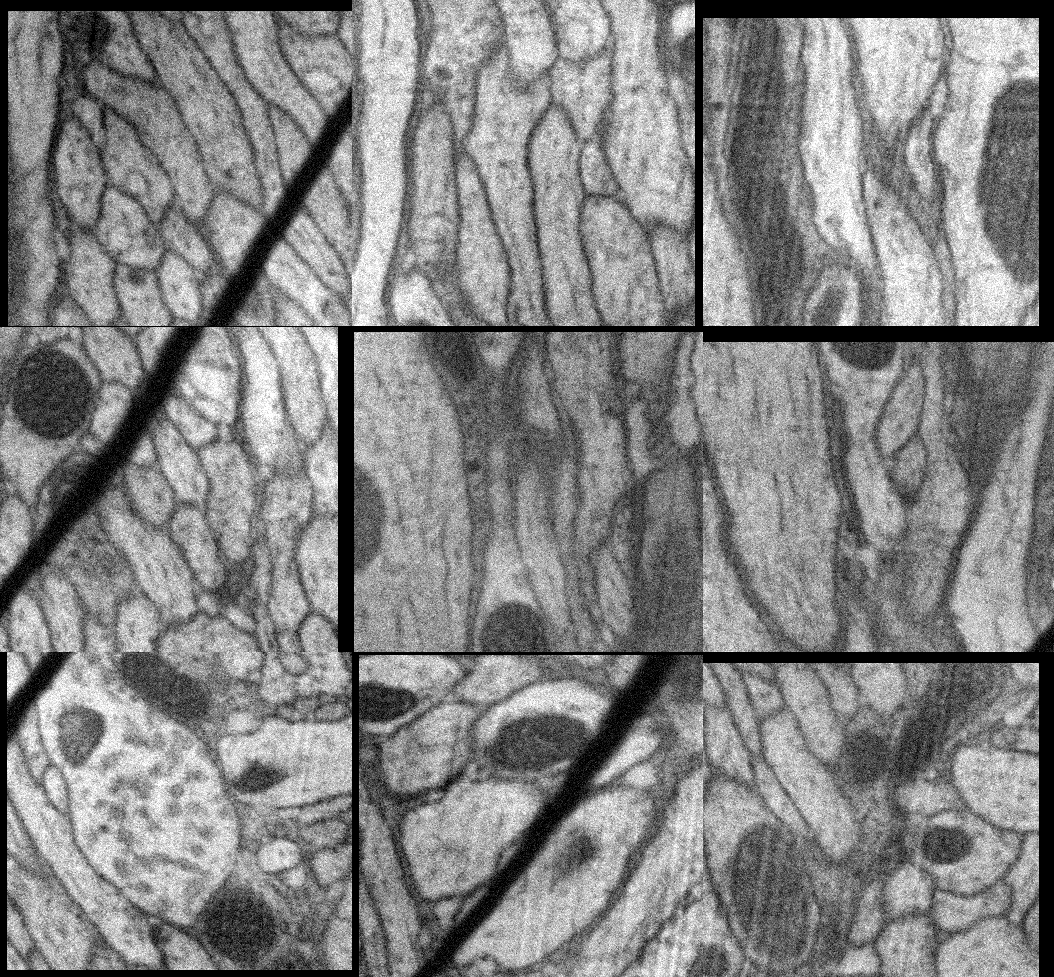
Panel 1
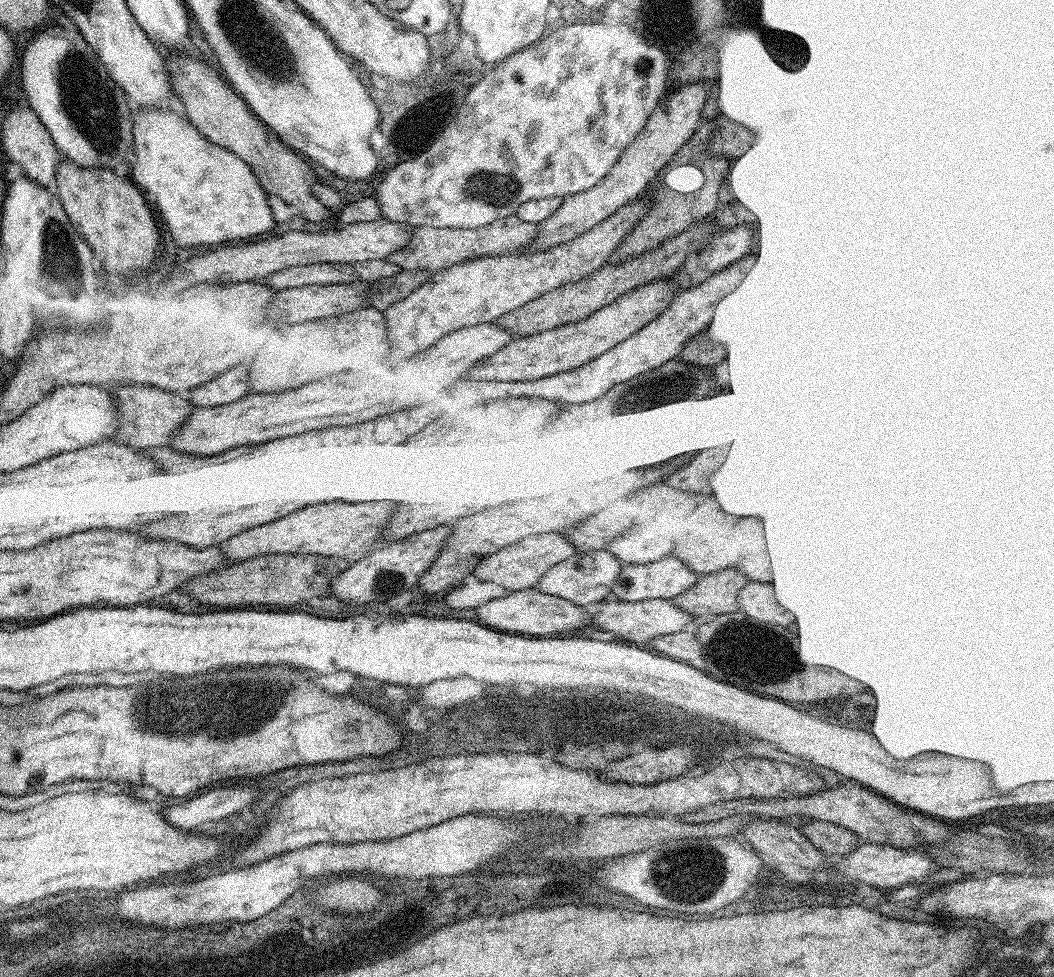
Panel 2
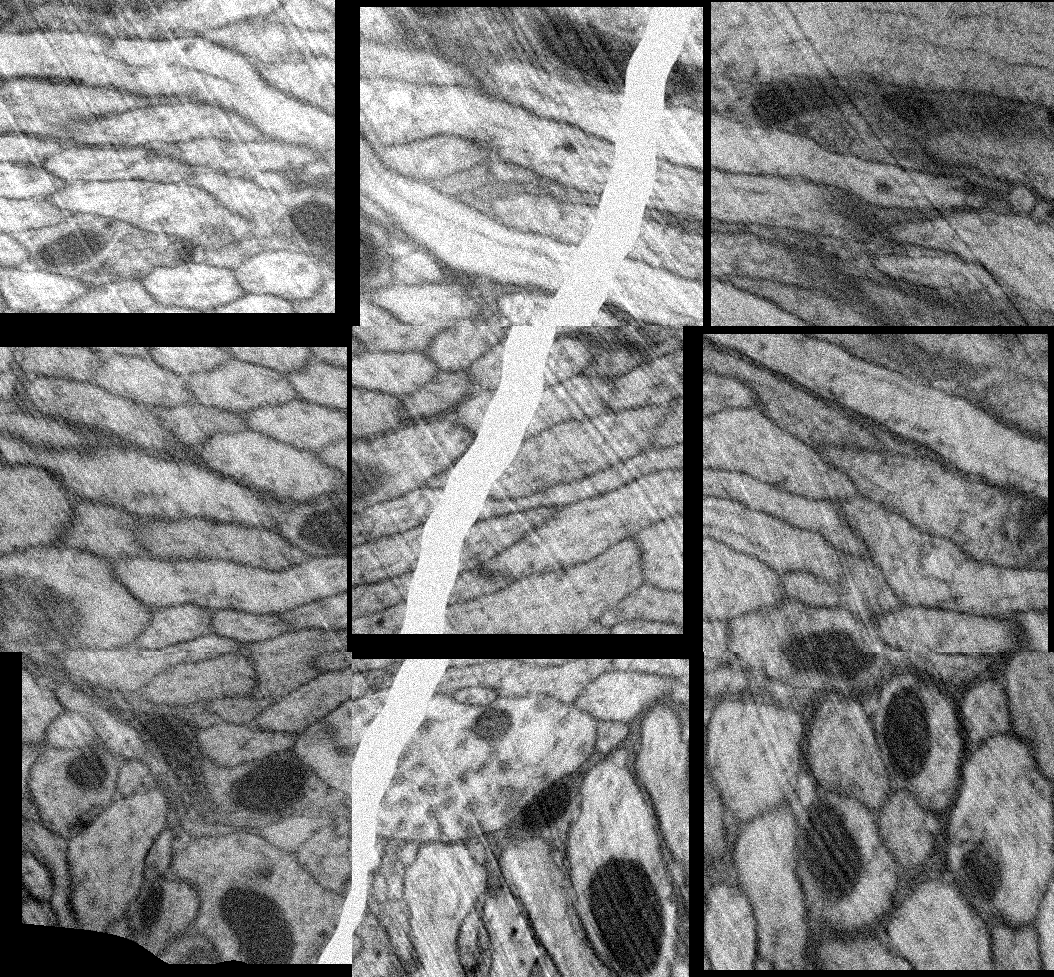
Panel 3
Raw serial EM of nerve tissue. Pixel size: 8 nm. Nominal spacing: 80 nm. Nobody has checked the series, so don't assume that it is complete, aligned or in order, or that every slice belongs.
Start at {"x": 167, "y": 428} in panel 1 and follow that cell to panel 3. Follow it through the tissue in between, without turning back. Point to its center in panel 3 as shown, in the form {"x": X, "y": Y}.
{"x": 142, "y": 380}

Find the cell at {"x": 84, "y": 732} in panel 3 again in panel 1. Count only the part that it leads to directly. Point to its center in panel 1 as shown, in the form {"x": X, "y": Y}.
{"x": 907, "y": 892}

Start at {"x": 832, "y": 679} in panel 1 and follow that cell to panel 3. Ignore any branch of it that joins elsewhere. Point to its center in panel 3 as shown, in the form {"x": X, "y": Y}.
{"x": 240, "y": 710}

